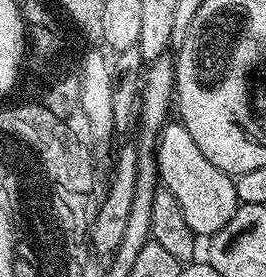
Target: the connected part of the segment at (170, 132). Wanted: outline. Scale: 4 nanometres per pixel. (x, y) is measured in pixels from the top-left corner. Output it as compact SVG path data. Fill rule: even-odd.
M181 121L167 122L156 144L156 158L158 160L158 177L161 186L180 201L180 209L184 213L184 221L188 221L188 229L192 229L195 236L209 237L216 234L236 213L240 206L234 188L234 179L226 172L216 169L204 153L192 141L188 129L184 129Z

